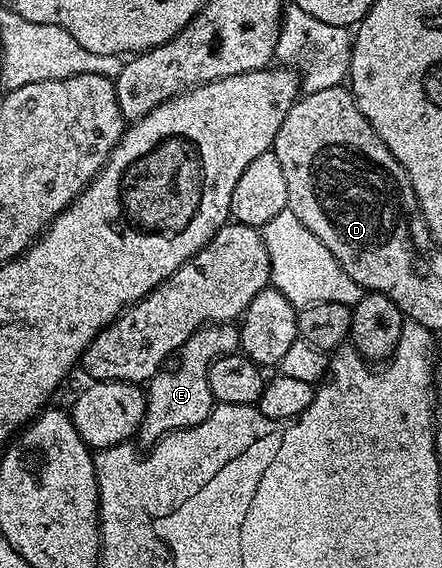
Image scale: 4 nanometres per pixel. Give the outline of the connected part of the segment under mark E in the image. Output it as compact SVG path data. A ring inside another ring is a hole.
M209 324L200 327L199 330L186 340L178 351L175 359L176 367L161 369L146 383L146 412L144 422L138 431L139 441L145 444L160 441L166 434L172 434L175 430L185 430L191 426L202 424L212 414L214 399L208 383L208 370L212 362L231 354L240 345L240 332L232 324Z

